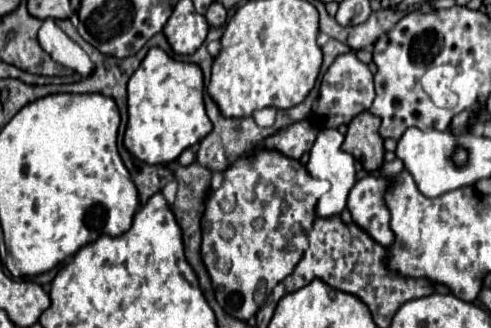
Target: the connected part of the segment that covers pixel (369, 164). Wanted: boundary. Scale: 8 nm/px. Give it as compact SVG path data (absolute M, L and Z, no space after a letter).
M370 111L358 113L354 121L350 121L346 139L344 139L344 151L350 153L354 159L362 163L366 171L380 169L384 161L384 141L378 133L380 119L372 115Z

